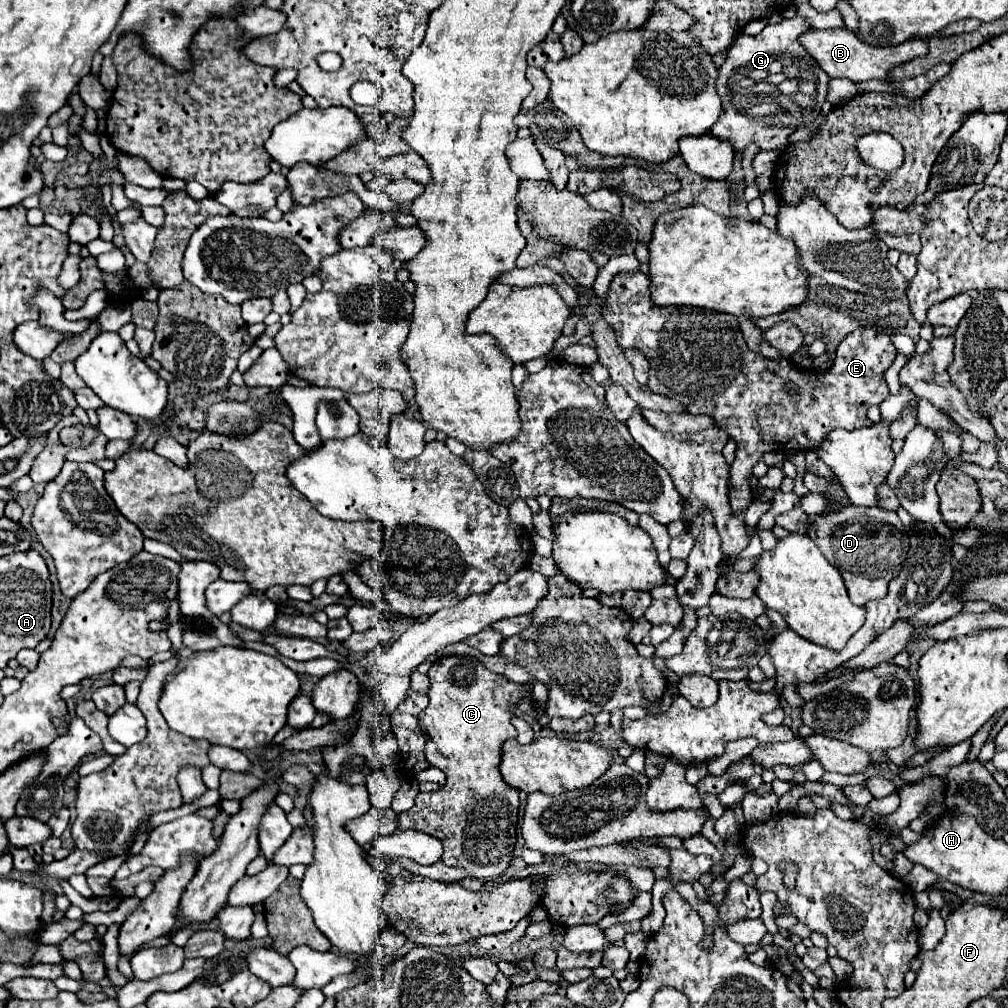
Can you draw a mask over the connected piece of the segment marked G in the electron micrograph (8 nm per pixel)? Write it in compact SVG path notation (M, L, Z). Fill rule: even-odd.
M795 15L791 19L783 19L777 25L767 25L759 35L739 35L737 43L729 49L725 63L719 67L719 95L723 101L723 111L719 121L711 127L711 135L719 139L727 139L733 143L735 151L743 151L749 143L757 143L763 151L767 149L785 149L789 143L789 135L799 127L809 127L821 113L821 105L825 103L829 81L827 73L817 65L817 61L803 49L799 37L807 33L811 25Z

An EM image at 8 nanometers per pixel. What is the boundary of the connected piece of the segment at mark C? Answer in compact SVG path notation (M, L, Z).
M441 657L437 659L429 669L431 687L427 691L429 705L419 715L419 727L427 735L425 743L425 757L429 765L439 767L447 775L447 783L431 793L419 793L415 799L415 805L399 813L397 825L409 825L409 829L423 831L427 835L433 835L441 839L443 843L443 863L453 867L463 867L469 871L471 877L479 879L493 879L501 875L503 869L509 867L513 847L515 847L515 829L517 829L517 817L519 817L519 791L509 787L501 773L501 747L507 739L515 739L517 731L511 725L511 719L517 715L515 707L525 697L525 689L529 685L517 685L505 679L503 675L497 675L489 671L479 659L475 657Z

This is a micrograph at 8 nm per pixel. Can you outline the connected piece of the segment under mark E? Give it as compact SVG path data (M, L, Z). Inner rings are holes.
M641 271L617 273L609 285L609 301L603 309L605 321L613 327L621 347L639 349L647 357L651 365L647 387L651 391L667 395L671 399L679 399L689 413L711 415L719 423L719 429L727 431L727 435L737 441L737 457L731 463L729 473L731 513L743 513L753 503L749 477L751 469L763 453L775 451L789 455L795 451L811 451L823 441L823 435L827 435L827 431L833 431L837 427L849 431L867 427L867 423L871 423L867 419L867 409L871 405L881 405L889 397L885 371L895 359L895 345L889 339L891 329L877 333L877 327L863 327L849 333L837 347L835 365L825 373L813 375L813 369L795 367L789 359L767 359L759 353L753 353L745 345L737 319L733 315L723 315L699 307L659 307L649 301L649 287L651 281ZM789 383L799 389L799 401L793 401L793 397L785 391L785 385Z

